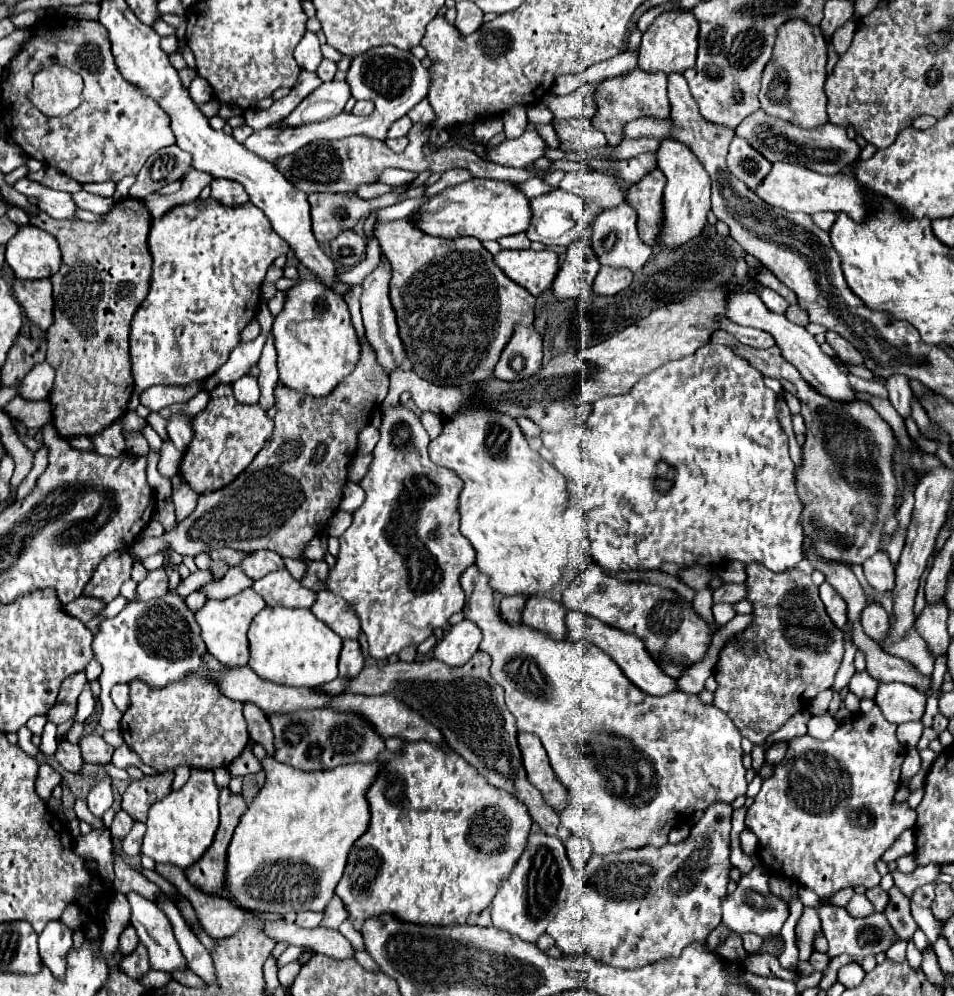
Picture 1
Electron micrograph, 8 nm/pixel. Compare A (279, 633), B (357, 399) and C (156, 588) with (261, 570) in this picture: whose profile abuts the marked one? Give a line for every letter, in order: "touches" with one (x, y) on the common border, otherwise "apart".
A: apart
B: touches (267, 549)
C: apart

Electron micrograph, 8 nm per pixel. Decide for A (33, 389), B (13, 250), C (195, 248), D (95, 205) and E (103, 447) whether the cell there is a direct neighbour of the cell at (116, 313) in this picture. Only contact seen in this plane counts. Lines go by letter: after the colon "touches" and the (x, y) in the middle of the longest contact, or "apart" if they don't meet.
A: touches (54, 377)
B: touches (57, 243)
C: touches (140, 305)
D: touches (108, 209)
E: touches (107, 426)

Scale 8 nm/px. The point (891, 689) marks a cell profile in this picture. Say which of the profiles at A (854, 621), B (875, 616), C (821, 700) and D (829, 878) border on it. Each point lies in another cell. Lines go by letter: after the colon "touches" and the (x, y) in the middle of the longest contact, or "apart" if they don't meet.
A: touches (900, 682)
B: apart
C: apart
D: touches (884, 716)

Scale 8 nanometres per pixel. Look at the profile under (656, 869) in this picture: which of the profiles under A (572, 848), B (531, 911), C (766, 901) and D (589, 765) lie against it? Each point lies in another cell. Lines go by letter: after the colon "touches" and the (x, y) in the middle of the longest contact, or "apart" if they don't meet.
A: touches (585, 864)
B: touches (563, 902)
C: touches (721, 907)
D: touches (630, 848)

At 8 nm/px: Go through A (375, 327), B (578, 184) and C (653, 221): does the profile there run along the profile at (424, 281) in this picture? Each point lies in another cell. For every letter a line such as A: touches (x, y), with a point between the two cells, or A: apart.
A: touches (395, 314)
B: apart
C: apart

